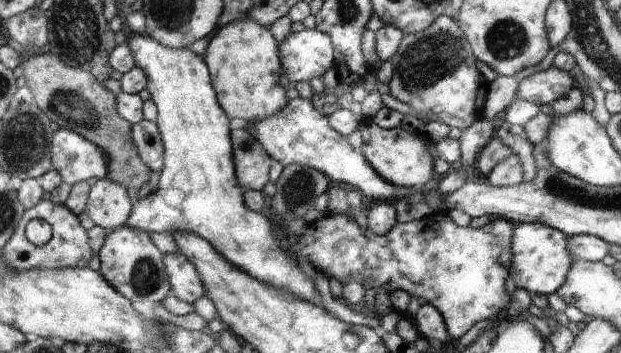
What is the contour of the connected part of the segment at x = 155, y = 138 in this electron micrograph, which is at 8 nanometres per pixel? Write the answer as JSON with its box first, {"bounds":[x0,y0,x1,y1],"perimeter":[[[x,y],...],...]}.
{"bounds":[132,119,164,171],"perimeter":[[[143,119],[133,124],[132,138],[147,167],[153,171],[162,171],[164,147],[156,122]]]}

